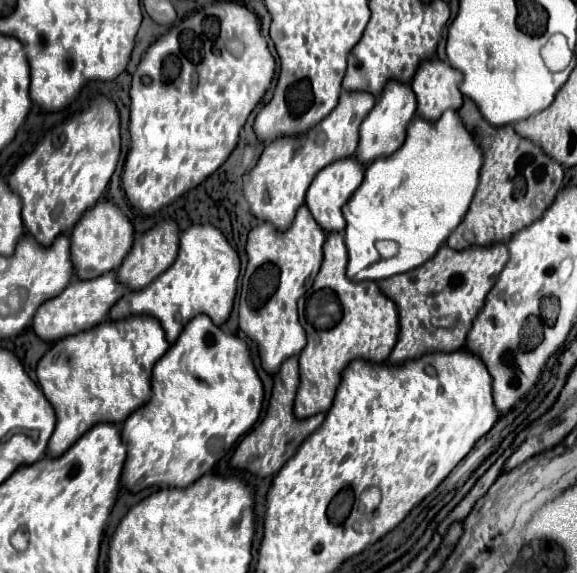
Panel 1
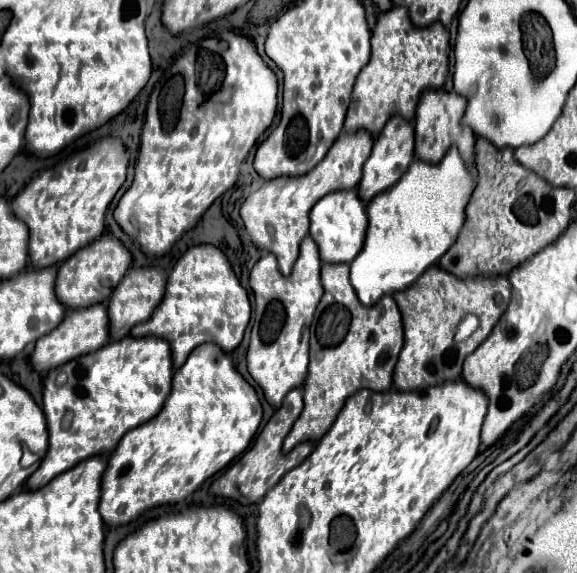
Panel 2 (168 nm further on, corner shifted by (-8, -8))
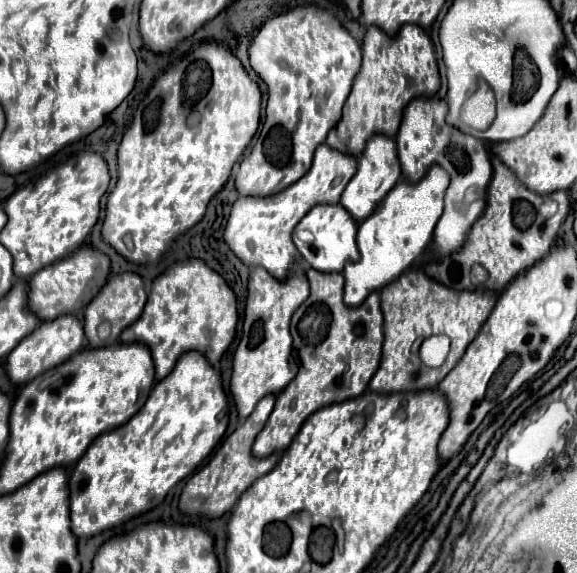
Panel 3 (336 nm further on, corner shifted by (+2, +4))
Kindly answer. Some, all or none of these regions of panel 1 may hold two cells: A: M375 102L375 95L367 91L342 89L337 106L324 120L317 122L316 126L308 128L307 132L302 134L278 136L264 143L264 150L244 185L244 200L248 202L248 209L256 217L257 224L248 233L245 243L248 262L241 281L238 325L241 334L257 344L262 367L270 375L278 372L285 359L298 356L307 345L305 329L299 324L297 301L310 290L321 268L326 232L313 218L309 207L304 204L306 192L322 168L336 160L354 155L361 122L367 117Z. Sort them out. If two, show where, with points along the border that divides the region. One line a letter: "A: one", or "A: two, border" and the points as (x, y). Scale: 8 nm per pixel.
A: two, border (303, 204), (296, 210), (292, 222), (285, 229), (279, 229), (267, 220), (257, 222)

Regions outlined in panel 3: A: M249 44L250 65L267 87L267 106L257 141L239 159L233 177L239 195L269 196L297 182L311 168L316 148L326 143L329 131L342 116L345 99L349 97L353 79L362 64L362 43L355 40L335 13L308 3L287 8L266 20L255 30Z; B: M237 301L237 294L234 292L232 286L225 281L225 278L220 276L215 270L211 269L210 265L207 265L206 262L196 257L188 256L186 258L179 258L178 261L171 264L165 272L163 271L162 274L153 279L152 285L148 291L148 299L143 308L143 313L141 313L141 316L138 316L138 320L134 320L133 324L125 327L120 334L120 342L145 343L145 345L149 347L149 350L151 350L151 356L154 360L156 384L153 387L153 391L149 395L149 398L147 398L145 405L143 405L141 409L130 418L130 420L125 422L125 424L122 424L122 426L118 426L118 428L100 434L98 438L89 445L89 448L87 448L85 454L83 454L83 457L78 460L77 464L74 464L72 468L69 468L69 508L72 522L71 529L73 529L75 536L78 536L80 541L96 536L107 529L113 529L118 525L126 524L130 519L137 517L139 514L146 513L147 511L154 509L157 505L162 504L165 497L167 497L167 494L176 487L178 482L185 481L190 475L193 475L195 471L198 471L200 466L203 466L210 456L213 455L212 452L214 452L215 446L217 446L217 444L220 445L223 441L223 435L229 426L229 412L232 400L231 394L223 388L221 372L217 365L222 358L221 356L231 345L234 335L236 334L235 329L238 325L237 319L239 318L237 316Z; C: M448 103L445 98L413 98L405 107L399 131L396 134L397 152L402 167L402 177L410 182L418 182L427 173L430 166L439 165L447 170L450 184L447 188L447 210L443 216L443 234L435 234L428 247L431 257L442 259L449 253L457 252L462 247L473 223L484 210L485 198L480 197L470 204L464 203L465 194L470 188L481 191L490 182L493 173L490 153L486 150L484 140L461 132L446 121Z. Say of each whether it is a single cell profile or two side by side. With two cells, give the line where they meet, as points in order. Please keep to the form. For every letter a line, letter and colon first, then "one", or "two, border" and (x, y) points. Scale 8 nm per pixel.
A: one
B: two, border (216, 366), (200, 351), (187, 349), (176, 360), (170, 372), (156, 381)
C: one

